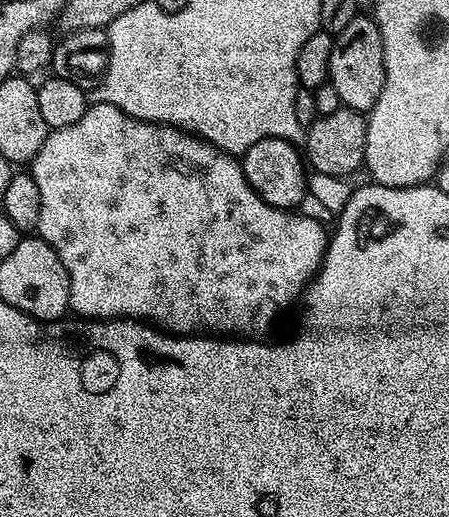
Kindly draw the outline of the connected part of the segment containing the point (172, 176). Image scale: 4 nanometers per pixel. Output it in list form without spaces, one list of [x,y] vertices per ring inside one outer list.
[[[90,103],[89,109],[85,111],[83,118],[79,118],[79,122],[74,122],[72,126],[67,126],[66,128],[52,129],[47,139],[43,142],[39,154],[31,162],[31,174],[39,185],[39,198],[41,199],[39,222],[35,229],[36,235],[47,241],[51,246],[51,250],[55,250],[55,254],[59,254],[59,262],[63,262],[63,266],[69,275],[69,307],[78,317],[86,320],[139,320],[174,334],[220,334],[225,338],[249,338],[254,334],[265,334],[261,332],[267,331],[276,322],[277,315],[284,308],[289,308],[296,300],[298,303],[302,299],[305,286],[317,275],[329,245],[330,233],[315,217],[300,216],[300,211],[276,208],[267,202],[263,202],[263,198],[259,198],[259,194],[255,194],[255,190],[247,182],[240,163],[229,153],[221,151],[213,144],[208,144],[207,141],[202,140],[199,136],[194,136],[191,132],[182,132],[180,128],[171,128],[167,124],[148,124],[145,120],[136,120],[127,114],[123,114],[123,110],[119,110],[110,104]]]

